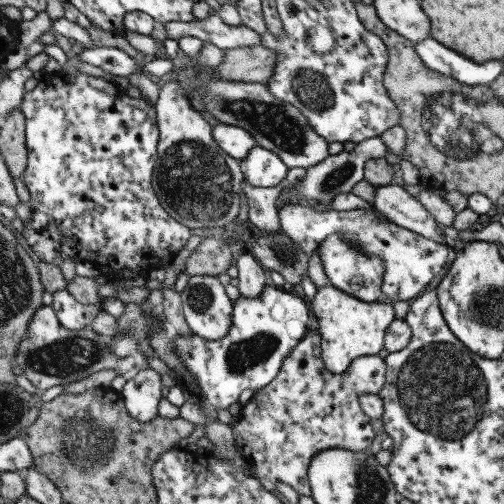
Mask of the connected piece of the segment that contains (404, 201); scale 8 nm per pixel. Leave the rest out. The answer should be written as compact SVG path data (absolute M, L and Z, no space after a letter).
M397 185L375 187L373 209L401 228L437 243L446 244L446 238L438 232L438 223L423 206Z

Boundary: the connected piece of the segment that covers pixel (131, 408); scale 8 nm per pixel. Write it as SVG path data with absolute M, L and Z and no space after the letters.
M147 369L136 371L129 377L120 392L127 416L139 422L151 422L157 414L161 400L161 377L157 371Z

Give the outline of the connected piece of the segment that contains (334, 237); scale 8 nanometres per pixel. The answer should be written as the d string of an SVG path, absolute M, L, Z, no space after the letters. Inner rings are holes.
M335 232L321 241L317 246L317 253L321 259L324 274L329 285L366 303L382 301L381 284L385 266L379 255L363 253L357 245L351 245L349 239L341 232Z

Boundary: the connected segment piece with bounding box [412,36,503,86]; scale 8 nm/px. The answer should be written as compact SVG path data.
M429 36L412 45L414 52L431 71L469 86L489 85L492 80L503 74L501 59L477 64L476 61L471 62L457 52L453 54L453 50L443 48Z

